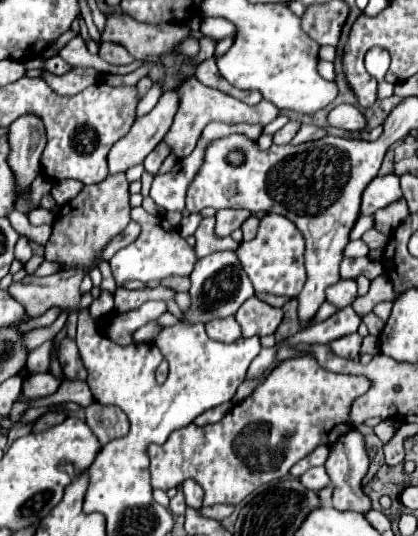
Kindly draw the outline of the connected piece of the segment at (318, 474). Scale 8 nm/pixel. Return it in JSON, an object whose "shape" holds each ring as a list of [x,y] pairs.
{"shape":[[[318,466],[318,468],[310,468],[306,474],[300,476],[300,482],[308,488],[308,490],[314,490],[314,492],[320,492],[322,488],[326,488],[330,484],[330,478],[326,474],[326,468],[324,466]]]}

